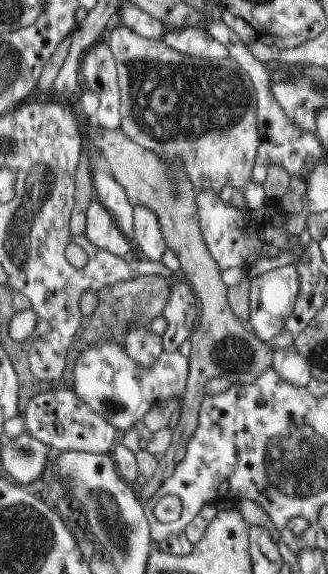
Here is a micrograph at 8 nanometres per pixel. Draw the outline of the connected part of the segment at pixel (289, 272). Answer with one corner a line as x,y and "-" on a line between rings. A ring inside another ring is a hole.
295,263
250,278
250,316
247,323
261,341
268,343
283,330
286,320
293,312
299,286
300,274

